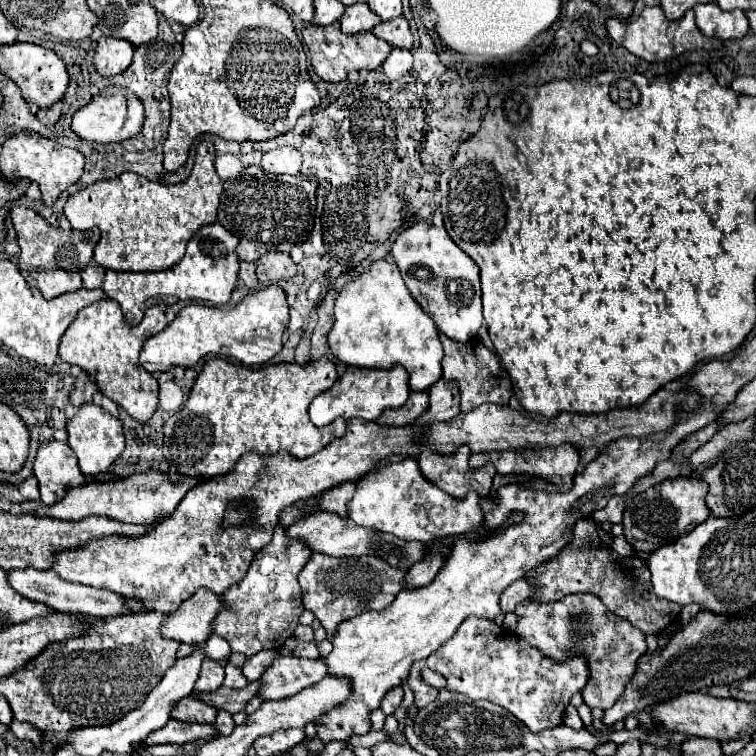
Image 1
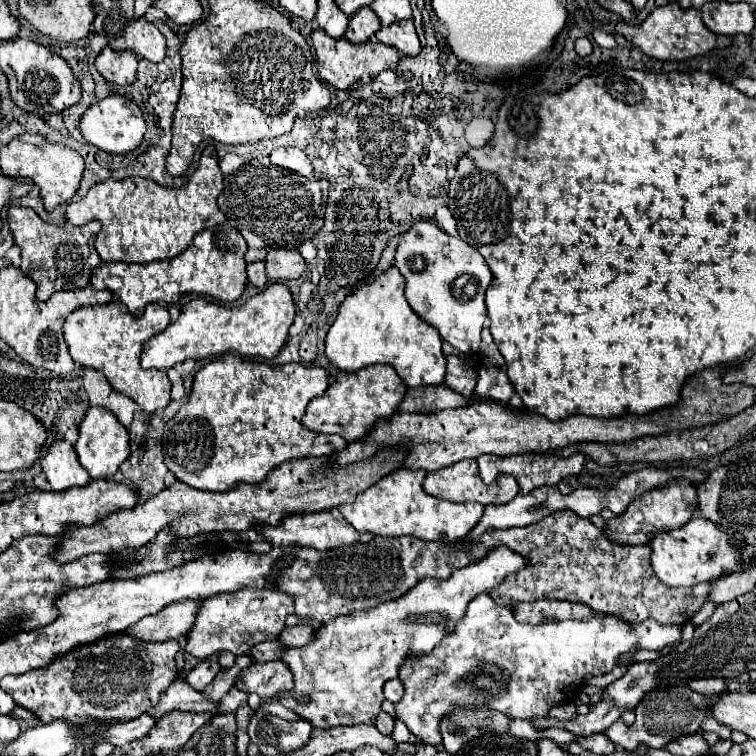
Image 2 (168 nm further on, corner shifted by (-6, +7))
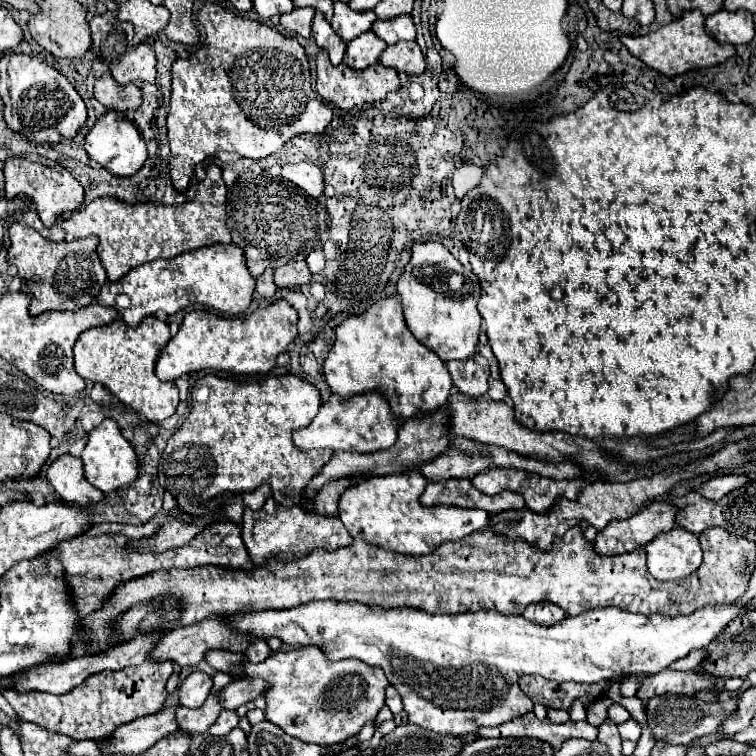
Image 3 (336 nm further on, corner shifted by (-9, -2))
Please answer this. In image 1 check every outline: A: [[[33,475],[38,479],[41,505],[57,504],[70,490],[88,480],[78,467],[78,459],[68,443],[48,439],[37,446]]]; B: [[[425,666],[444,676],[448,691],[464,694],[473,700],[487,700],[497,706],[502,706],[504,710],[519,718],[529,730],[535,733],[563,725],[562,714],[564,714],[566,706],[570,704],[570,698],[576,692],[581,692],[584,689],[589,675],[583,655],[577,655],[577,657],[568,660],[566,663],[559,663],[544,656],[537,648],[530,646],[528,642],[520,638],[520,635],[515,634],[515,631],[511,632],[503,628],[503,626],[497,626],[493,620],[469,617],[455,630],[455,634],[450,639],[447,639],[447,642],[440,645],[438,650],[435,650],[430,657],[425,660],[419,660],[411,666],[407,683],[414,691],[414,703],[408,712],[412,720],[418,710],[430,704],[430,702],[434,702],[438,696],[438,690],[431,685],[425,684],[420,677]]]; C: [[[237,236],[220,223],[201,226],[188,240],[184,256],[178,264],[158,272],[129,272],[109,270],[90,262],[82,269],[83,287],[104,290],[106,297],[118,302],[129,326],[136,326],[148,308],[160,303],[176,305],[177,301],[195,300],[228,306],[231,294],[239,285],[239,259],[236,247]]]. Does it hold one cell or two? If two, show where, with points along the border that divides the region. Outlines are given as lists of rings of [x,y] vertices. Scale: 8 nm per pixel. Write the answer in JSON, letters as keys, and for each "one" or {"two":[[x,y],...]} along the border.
{"A":"one","B":"one","C":"one"}

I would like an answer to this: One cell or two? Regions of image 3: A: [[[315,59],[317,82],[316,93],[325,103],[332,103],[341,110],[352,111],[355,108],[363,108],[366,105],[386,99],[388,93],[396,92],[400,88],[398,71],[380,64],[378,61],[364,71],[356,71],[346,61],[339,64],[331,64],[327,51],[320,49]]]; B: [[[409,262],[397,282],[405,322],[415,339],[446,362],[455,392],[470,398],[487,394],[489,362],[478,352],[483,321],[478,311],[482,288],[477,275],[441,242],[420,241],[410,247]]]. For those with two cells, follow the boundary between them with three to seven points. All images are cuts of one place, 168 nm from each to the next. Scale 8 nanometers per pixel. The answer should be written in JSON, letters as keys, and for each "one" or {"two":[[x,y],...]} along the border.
{"A":"one","B":{"two":[[477,351],[466,359],[451,359],[446,362]]}}

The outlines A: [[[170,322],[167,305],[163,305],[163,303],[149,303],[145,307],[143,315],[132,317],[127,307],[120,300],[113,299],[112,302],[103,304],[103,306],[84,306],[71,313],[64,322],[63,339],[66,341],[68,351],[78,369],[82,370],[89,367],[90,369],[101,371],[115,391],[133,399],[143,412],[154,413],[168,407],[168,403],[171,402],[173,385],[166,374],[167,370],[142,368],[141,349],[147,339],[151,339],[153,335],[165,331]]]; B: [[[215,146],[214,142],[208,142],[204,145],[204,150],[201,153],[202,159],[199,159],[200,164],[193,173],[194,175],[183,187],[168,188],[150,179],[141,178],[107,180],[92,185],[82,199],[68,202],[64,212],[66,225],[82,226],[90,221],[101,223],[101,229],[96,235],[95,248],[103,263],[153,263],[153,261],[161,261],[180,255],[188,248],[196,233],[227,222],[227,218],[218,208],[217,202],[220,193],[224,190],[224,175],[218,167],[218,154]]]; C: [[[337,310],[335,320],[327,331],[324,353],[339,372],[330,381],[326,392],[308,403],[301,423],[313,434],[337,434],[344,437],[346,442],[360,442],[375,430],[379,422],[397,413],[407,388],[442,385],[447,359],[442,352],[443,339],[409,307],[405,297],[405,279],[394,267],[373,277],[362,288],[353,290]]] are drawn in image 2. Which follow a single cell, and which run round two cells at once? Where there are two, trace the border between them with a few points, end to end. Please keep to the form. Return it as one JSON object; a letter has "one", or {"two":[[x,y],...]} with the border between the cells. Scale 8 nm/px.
{"A":"one","B":"one","C":{"two":[[339,372],[352,372],[368,364],[384,363],[395,371],[406,388]]}}

